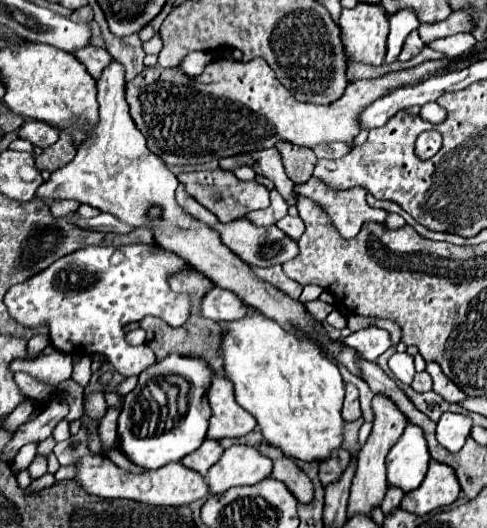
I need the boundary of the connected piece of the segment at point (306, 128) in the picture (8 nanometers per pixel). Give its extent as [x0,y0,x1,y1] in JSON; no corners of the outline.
[126,58,450,164]

